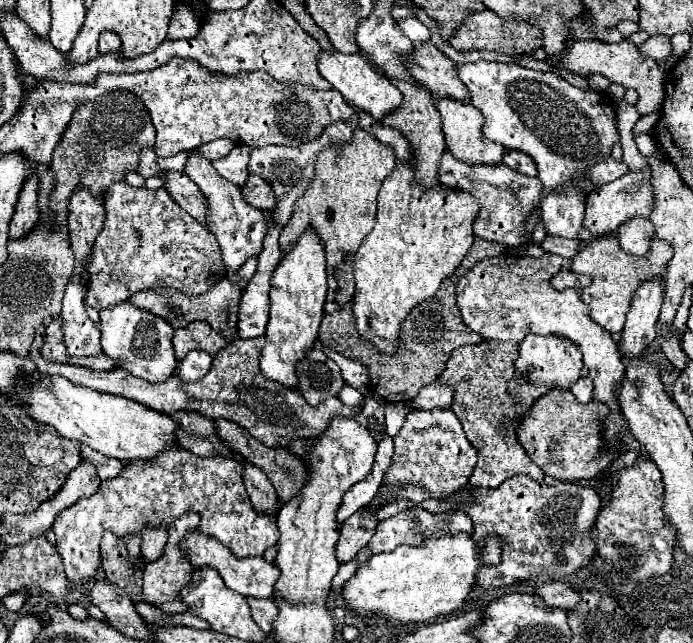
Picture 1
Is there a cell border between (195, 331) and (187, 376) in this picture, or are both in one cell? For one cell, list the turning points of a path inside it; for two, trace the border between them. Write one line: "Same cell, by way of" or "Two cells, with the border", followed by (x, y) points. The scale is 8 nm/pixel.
Two cells, with the border (179, 363), (192, 350), (203, 350), (213, 357)

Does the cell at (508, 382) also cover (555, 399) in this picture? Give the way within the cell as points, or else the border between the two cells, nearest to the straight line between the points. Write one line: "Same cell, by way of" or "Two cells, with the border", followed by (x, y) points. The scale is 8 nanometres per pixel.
Two cells, with the border (545, 475), (540, 466), (530, 460), (528, 453), (520, 444), (516, 434), (520, 420), (530, 412), (536, 400), (545, 396), (552, 388)

